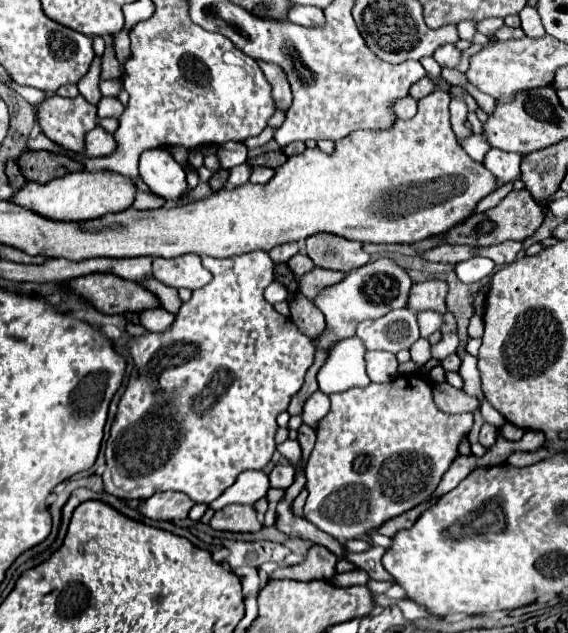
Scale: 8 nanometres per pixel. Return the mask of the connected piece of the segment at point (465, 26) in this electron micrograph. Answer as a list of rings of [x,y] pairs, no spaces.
[[[465,20],[465,22],[457,24],[457,30],[459,30],[461,40],[473,40],[473,36],[475,36],[475,32],[477,32],[477,22]]]

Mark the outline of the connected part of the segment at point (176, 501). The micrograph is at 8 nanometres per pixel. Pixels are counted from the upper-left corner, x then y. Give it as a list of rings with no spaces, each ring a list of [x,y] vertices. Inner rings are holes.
[[[159,492],[139,506],[139,512],[151,520],[175,520],[187,518],[193,508],[193,500],[183,492]]]

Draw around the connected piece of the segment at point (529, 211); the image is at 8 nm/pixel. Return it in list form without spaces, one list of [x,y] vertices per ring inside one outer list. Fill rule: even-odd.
[[[513,190],[495,208],[491,208],[487,212],[481,212],[481,214],[473,214],[465,222],[461,222],[455,228],[451,228],[445,234],[445,242],[479,248],[479,246],[501,244],[505,240],[525,240],[525,238],[529,238],[529,236],[535,234],[535,230],[543,222],[543,216],[545,216],[543,208],[533,200],[533,196],[531,196],[529,190]]]

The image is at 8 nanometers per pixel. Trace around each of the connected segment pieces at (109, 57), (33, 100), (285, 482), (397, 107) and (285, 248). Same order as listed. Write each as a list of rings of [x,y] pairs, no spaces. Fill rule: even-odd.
[[[111,40],[107,42],[105,54],[103,54],[103,72],[101,72],[101,80],[111,80],[111,78],[119,78],[123,74],[123,66],[117,62],[115,52],[113,52],[113,44]]]
[[[15,81],[10,82],[9,84],[7,84],[7,86],[15,90],[15,92],[17,92],[23,98],[25,98],[25,100],[27,100],[27,102],[29,102],[32,105],[38,105],[47,98],[45,92],[37,90],[35,88],[21,86],[17,84]]]
[[[277,464],[271,470],[271,474],[269,474],[271,486],[277,486],[277,488],[283,488],[285,490],[289,484],[293,484],[293,474],[295,474],[293,466],[281,466],[281,464]]]
[[[405,96],[401,100],[395,100],[393,104],[393,114],[401,120],[409,120],[417,114],[417,102],[411,96]]]
[[[297,242],[297,244],[279,244],[277,248],[273,248],[269,252],[269,256],[271,256],[273,262],[287,262],[291,256],[295,256],[299,252],[301,252],[301,242]]]

